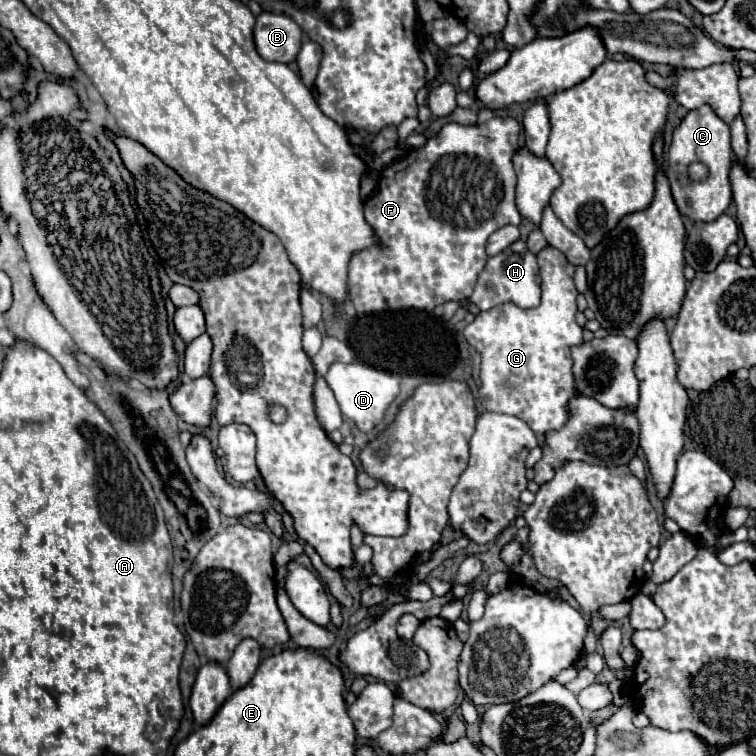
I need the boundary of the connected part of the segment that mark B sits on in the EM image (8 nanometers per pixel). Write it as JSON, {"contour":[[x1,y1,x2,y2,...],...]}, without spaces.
{"contour":[[263,11,257,17,255,45,259,49,259,55,267,61,291,63,297,57,301,39,303,31,287,15,275,15]]}

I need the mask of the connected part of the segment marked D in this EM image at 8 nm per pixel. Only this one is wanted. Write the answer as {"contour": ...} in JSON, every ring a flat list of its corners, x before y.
{"contour":[[335,363,331,365,325,379,335,393,335,399,343,415,351,419,361,433,369,433,383,421,389,405,399,397,399,391,401,391,397,377,391,377,391,373,383,373,379,369,371,369,369,365,363,365,363,363,351,363,351,365]]}

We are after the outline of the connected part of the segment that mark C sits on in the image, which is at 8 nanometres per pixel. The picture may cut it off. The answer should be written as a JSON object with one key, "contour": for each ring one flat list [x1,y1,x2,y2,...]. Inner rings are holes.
{"contour":[[709,105,689,111,687,117,681,121,681,125,673,131,673,143,669,147,667,157,667,179,671,185,671,195,681,215,685,215,691,221,711,223,725,213,725,209,731,203,731,183,729,183,731,161,733,161,733,149,731,149,729,125,723,123],[697,161,707,165,709,169,709,177,705,181,693,181,687,173,687,167]]}

